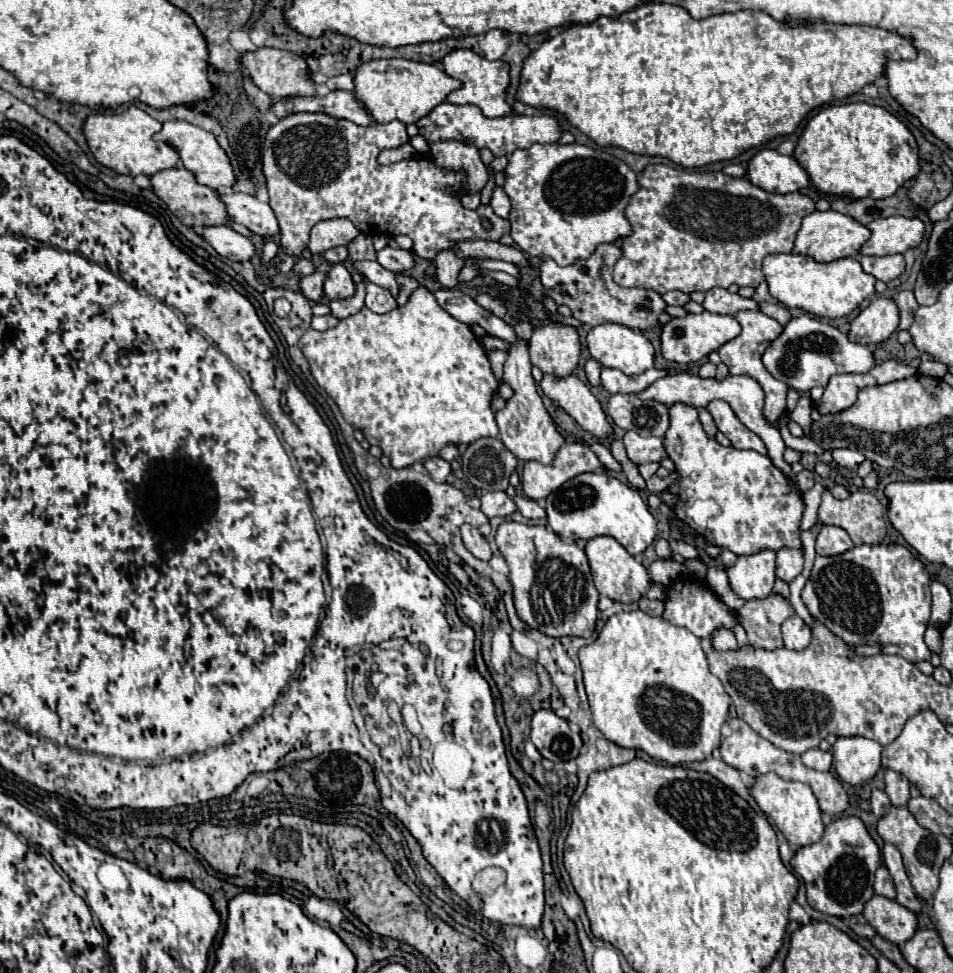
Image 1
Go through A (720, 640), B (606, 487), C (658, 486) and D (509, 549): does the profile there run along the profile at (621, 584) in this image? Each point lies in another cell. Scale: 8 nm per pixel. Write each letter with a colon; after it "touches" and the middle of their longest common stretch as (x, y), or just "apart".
A: apart
B: touches (616, 541)
C: apart
D: touches (591, 572)

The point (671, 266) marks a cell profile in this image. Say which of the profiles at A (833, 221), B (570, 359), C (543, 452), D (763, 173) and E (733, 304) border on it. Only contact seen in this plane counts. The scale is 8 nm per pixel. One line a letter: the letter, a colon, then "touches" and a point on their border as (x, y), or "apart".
A: touches (800, 228)
B: apart
C: apart
D: touches (770, 191)
E: touches (715, 287)

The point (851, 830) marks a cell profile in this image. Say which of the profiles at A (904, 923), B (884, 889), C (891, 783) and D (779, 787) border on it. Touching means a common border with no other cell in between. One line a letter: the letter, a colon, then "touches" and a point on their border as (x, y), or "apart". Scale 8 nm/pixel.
A: touches (866, 903)
B: touches (874, 879)
C: apart
D: touches (812, 843)

